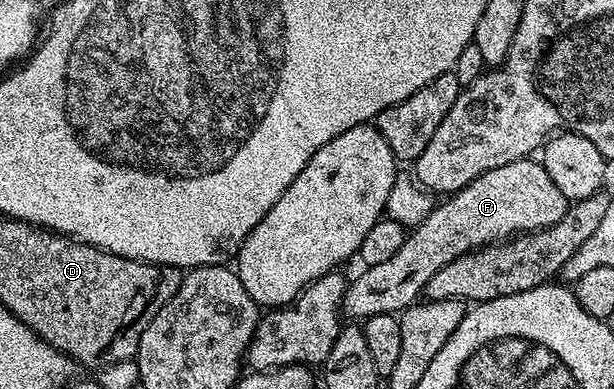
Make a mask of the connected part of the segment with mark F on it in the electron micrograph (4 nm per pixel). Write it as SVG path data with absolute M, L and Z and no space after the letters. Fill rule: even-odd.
M534 157L488 169L488 173L443 199L446 200L435 205L428 217L405 236L400 249L388 261L360 270L355 279L347 282L340 308L343 316L365 321L380 313L398 315L425 292L428 281L448 261L456 261L456 257L477 247L489 247L515 235L556 225L568 206L556 181L548 177L545 167Z

